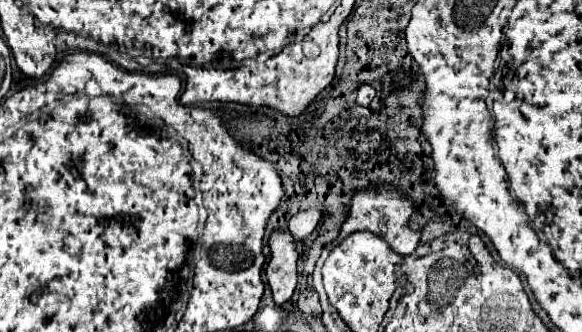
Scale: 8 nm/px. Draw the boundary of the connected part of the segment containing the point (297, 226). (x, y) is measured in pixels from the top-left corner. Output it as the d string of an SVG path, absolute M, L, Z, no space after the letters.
M309 208L309 210L305 210L305 212L297 212L297 214L289 220L287 230L291 232L291 236L293 236L295 240L305 240L307 236L313 234L313 230L315 230L317 224L321 222L321 218L323 218L323 214L321 214L321 210L317 210L317 208Z

